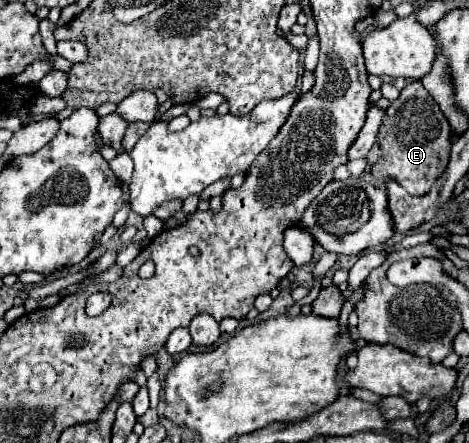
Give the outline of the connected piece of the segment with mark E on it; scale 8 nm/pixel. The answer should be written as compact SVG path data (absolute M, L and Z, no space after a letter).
M420 80L406 84L396 100L384 110L384 122L378 130L378 148L380 158L378 166L370 168L372 178L376 180L396 180L402 188L406 188L412 196L424 196L436 178L444 172L450 158L450 124L436 100L426 92Z

